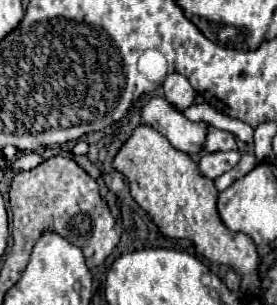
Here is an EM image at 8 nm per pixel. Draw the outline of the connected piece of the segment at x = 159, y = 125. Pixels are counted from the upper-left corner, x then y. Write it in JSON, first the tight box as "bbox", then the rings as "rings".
{"bbox":[140,97,208,155],"rings":[[[152,97],[142,107],[140,117],[146,125],[154,127],[160,135],[164,135],[178,151],[188,155],[202,151],[208,125],[188,121],[174,105],[168,103],[166,97]]]}

